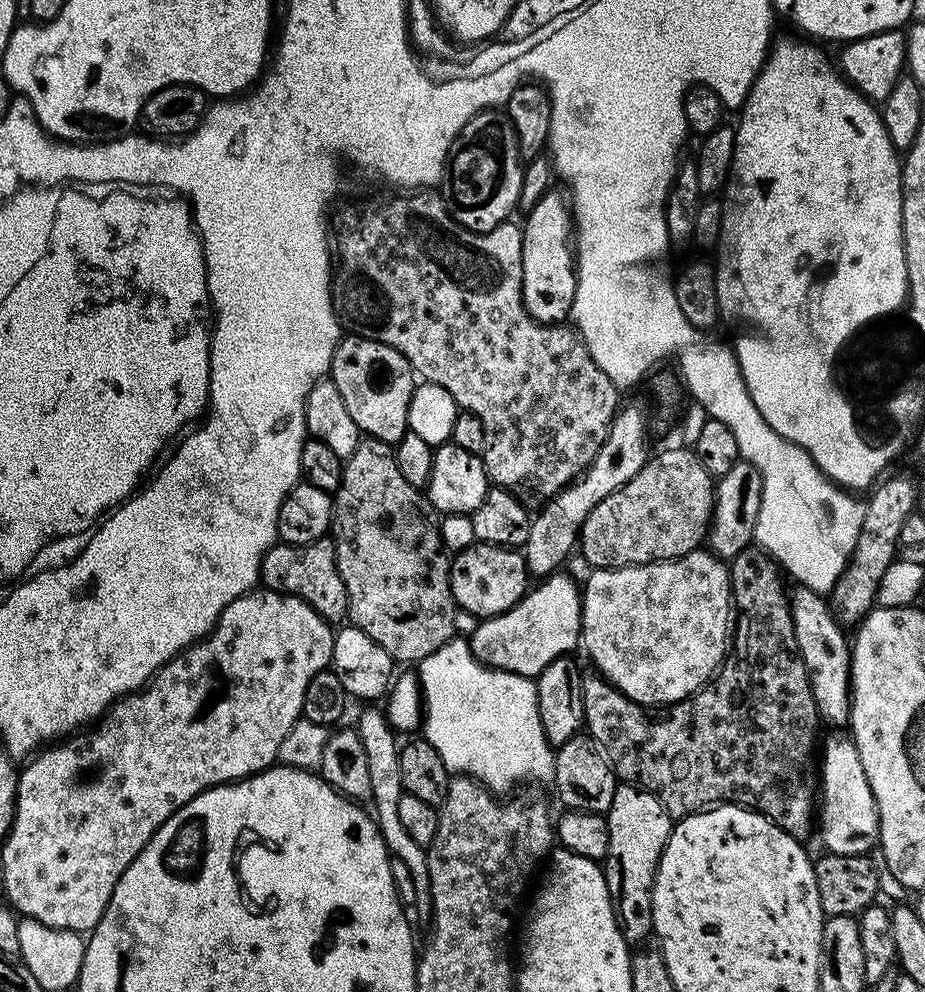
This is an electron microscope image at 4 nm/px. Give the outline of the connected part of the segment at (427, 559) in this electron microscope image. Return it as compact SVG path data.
M361 439L354 454L347 457L340 487L334 493L336 561L346 582L351 623L370 634L397 662L425 660L457 635L452 560L440 533L440 521L427 495L403 477L393 445Z

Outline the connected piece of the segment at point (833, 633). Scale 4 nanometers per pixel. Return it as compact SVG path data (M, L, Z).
M803 586L791 593L792 617L796 627L796 637L802 658L806 662L808 677L812 683L812 693L816 709L825 725L840 728L849 723L852 715L852 650L850 636L844 633L845 625L838 619L833 605L828 604L821 593Z

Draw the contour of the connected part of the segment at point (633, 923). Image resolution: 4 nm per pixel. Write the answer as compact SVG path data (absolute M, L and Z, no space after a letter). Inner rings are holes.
M621 783L606 819L610 830L610 850L602 867L616 906L620 928L629 942L644 940L653 935L652 891L664 847L674 827L674 817L652 792L636 788L633 784Z

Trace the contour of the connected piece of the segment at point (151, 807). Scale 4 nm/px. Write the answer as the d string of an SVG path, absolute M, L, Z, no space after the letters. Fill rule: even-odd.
M271 590L246 592L234 602L230 602L230 606L226 606L216 627L203 640L168 661L140 691L125 696L123 700L117 700L99 721L96 727L100 728L93 727L83 734L73 735L63 742L45 747L31 761L33 764L25 772L23 769L19 773L20 788L16 791L16 821L12 824L12 831L3 841L5 844L2 845L2 851L7 855L8 861L9 885L5 889L9 900L7 903L21 917L37 920L46 926L65 928L81 934L88 934L95 930L102 922L108 904L131 863L142 854L158 829L178 809L186 806L195 796L202 794L208 788L217 788L219 784L243 780L244 777L263 772L264 769L273 767L277 763L286 738L305 715L304 703L309 703L310 689L313 687L315 676L325 671L332 663L334 632L333 629L328 628L331 628L329 621L325 620L312 605L296 596Z

